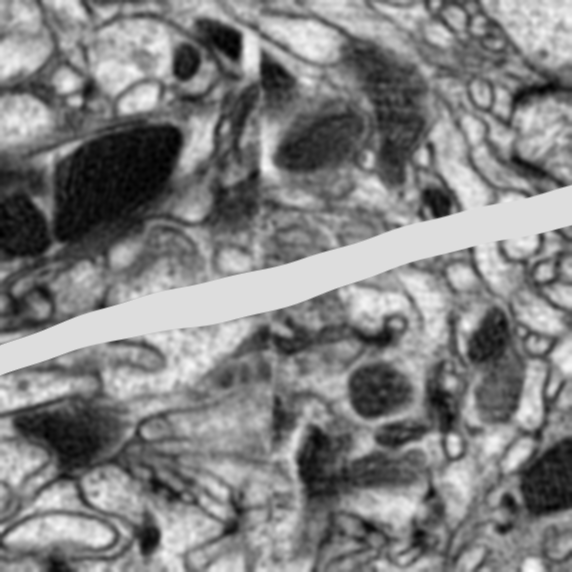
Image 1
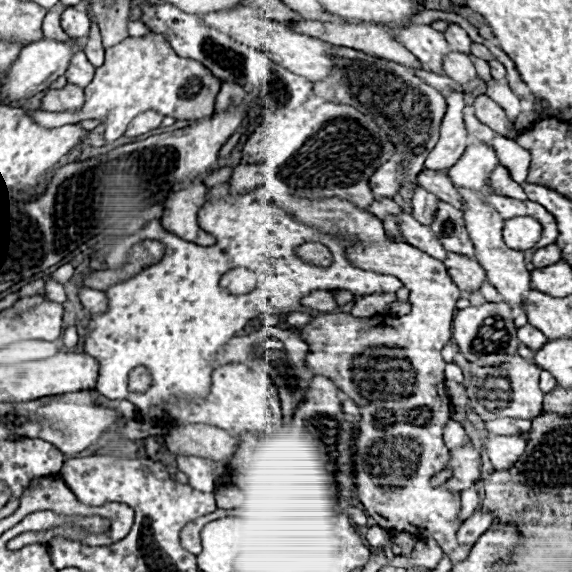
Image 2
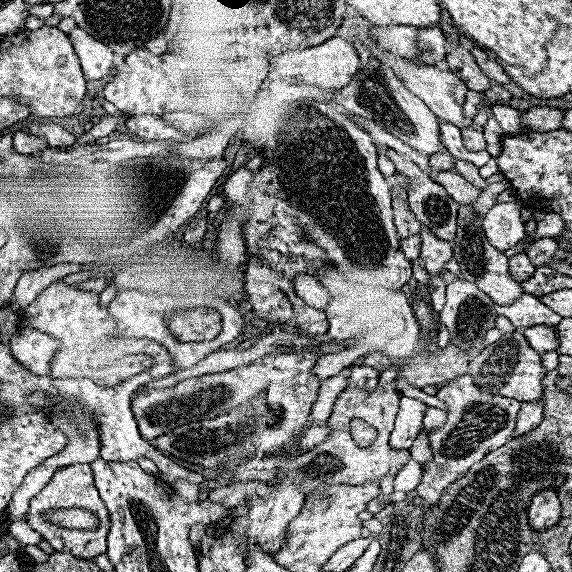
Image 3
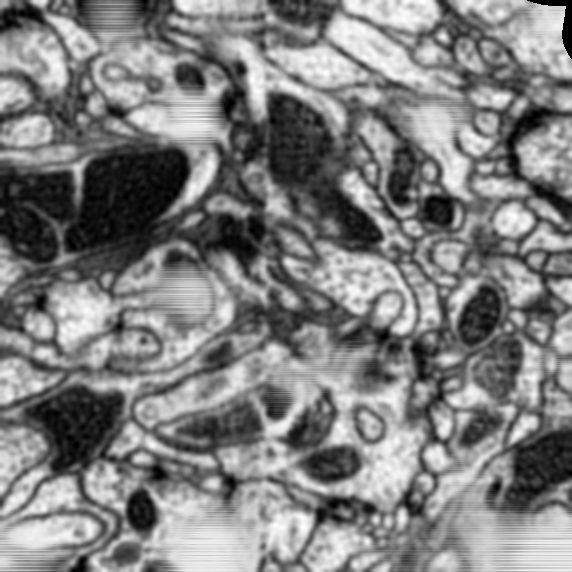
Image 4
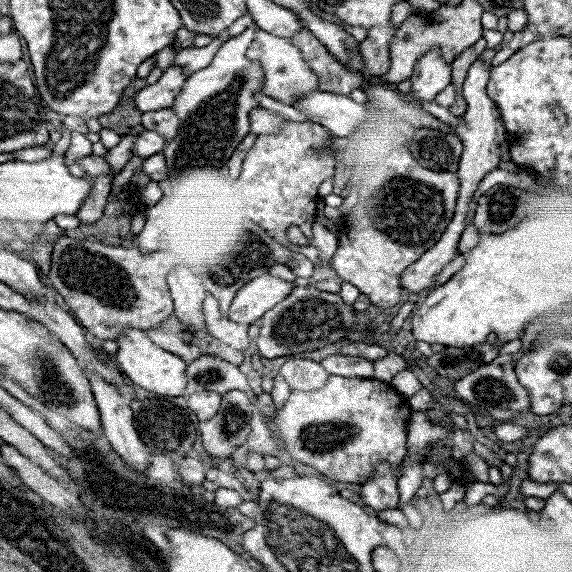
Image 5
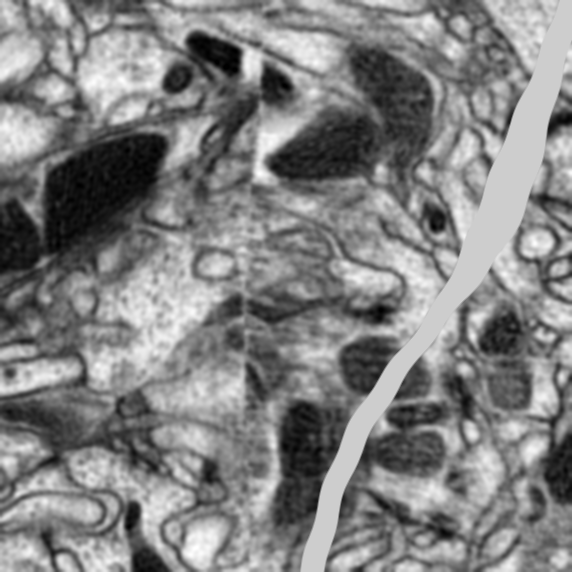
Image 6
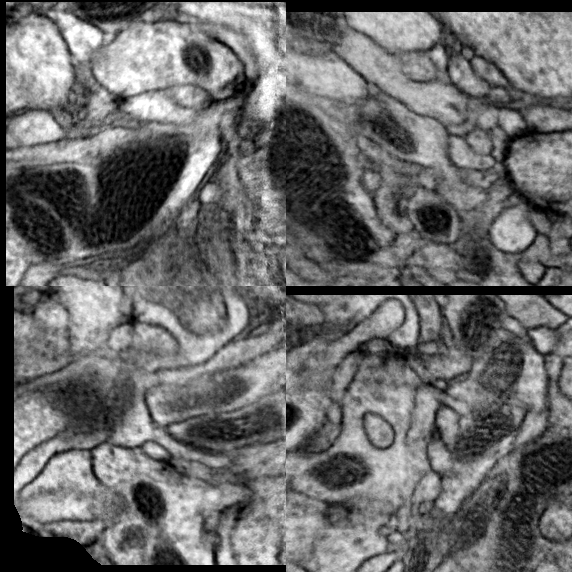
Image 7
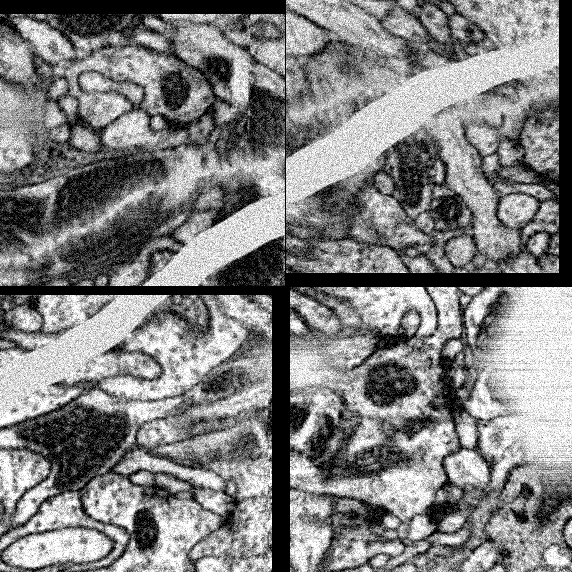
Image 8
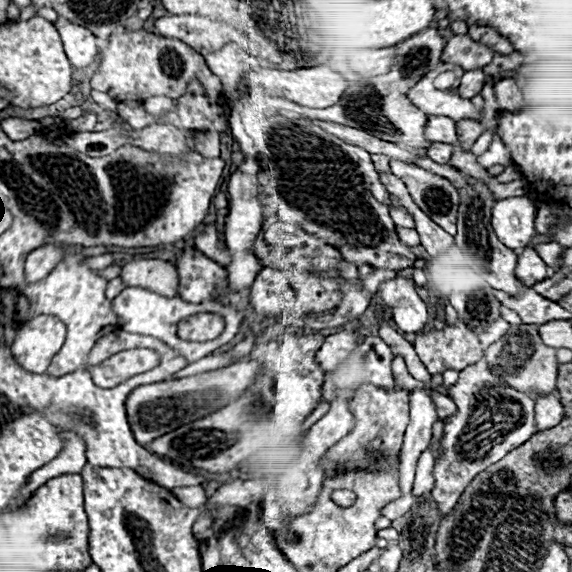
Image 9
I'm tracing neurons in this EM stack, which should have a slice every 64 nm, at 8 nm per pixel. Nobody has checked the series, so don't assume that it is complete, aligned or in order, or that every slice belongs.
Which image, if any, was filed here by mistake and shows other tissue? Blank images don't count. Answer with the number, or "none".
5

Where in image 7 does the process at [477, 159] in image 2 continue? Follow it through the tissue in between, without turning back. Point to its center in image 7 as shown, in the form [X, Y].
[458, 152]

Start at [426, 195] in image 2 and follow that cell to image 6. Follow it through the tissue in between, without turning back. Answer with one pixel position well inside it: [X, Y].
[412, 102]

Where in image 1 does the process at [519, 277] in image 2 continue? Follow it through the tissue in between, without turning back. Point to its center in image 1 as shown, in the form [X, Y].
[451, 159]

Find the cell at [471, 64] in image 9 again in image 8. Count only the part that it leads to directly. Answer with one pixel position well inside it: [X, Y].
[434, 21]

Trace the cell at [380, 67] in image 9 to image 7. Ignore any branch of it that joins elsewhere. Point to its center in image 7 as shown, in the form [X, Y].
[418, 66]

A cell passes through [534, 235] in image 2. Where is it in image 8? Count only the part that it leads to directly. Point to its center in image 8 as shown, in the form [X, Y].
[517, 210]

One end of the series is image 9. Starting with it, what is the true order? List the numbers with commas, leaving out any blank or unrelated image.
9, 3, 7, 4, 8, 1, 6, 2

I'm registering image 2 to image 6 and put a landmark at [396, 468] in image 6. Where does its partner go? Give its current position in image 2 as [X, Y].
[378, 474]

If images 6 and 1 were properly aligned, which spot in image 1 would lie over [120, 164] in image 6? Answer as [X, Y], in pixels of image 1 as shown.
[131, 157]

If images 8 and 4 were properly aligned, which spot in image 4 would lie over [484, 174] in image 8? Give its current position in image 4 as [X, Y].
[478, 182]

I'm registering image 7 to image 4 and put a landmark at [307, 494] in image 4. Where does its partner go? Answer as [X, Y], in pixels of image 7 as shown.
[316, 501]

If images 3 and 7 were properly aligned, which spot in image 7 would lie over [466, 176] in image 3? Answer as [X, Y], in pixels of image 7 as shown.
[468, 181]

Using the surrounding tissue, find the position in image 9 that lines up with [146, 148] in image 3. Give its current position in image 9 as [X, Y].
[138, 134]

